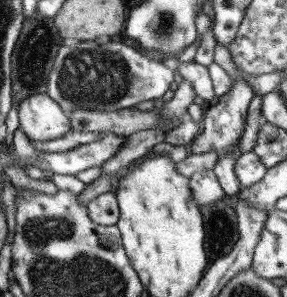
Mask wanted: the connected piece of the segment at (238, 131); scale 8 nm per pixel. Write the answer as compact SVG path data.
M236 77L232 79L232 86L228 88L221 96L217 97L214 105L207 105L203 109L200 130L200 135L195 135L189 144L186 145L187 152L191 154L208 153L212 151L217 155L213 167L213 174L216 176L219 186L224 190L227 195L237 194L239 189L239 183L233 172L234 162L236 158L242 153L238 150L238 139L242 137L242 131L244 131L244 124L246 119L246 112L251 97L253 96L250 85Z

